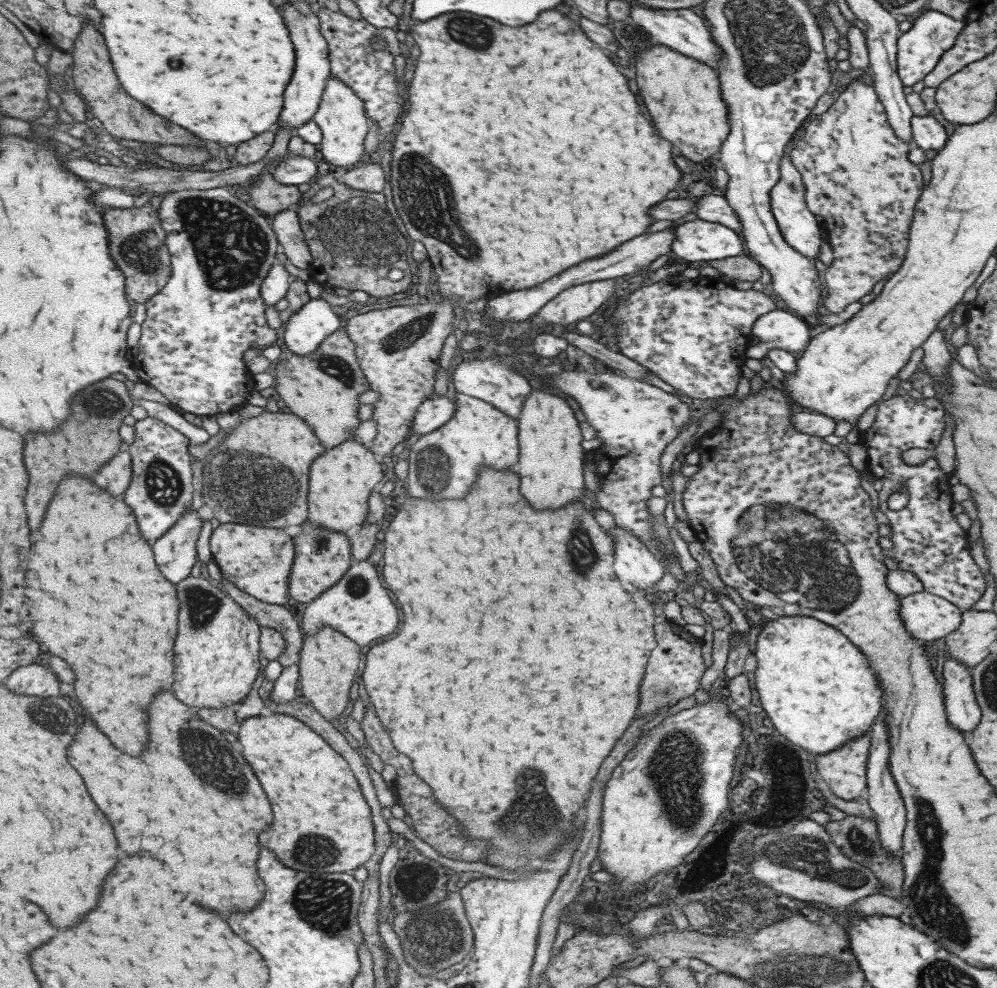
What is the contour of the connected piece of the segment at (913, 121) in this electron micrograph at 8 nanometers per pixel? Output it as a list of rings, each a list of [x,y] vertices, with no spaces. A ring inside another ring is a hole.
[[[913,115],[910,118],[910,131],[915,144],[924,150],[938,150],[944,145],[948,137],[949,126],[938,116]]]

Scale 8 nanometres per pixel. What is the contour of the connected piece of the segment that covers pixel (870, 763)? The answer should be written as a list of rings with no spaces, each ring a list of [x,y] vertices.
[[[886,720],[875,722],[869,732],[870,745],[868,748],[868,757],[866,760],[866,788],[864,796],[868,802],[869,808],[873,811],[876,824],[877,839],[881,849],[887,853],[898,855],[901,849],[902,832],[906,823],[906,810],[900,793],[892,776],[888,772],[888,756],[890,751],[887,740]]]

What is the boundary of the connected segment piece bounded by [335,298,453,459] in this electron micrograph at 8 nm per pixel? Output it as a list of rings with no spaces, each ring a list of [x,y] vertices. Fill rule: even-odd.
[[[449,301],[440,303],[419,302],[413,305],[393,306],[386,309],[374,309],[362,314],[353,314],[353,305],[346,303],[335,307],[335,312],[341,317],[347,317],[346,331],[357,344],[357,354],[362,362],[362,370],[367,380],[371,382],[371,391],[378,392],[380,397],[373,403],[373,421],[377,423],[376,437],[369,442],[370,449],[381,459],[386,459],[393,448],[397,448],[411,434],[415,424],[418,408],[433,395],[437,370],[441,367],[441,354],[447,335],[452,330],[453,311]]]

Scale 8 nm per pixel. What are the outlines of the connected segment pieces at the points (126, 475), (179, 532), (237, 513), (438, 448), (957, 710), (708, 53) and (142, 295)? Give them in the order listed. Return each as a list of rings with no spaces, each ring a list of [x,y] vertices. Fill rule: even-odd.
[[[122,451],[103,465],[95,482],[105,490],[109,490],[113,496],[119,496],[127,492],[132,478],[132,454],[130,451]]]
[[[191,507],[163,538],[155,542],[159,568],[163,568],[163,574],[175,584],[191,577],[193,566],[198,564],[197,542],[203,522],[205,518]]]
[[[265,411],[254,418],[243,420],[227,431],[225,440],[209,452],[202,467],[203,501],[214,513],[215,524],[237,522],[269,528],[287,528],[309,520],[307,496],[310,493],[310,468],[315,459],[328,451],[312,426],[293,412],[287,414]]]
[[[455,392],[454,413],[447,425],[439,428],[431,434],[422,435],[416,440],[411,454],[409,454],[409,492],[410,497],[415,498],[461,498],[471,482],[475,480],[475,474],[481,464],[495,464],[497,470],[507,470],[517,462],[518,440],[516,437],[516,420],[505,416],[494,405],[487,401],[479,400],[467,395]]]
[[[944,657],[941,670],[947,720],[956,730],[971,732],[979,722],[981,711],[975,700],[970,671],[953,657]]]
[[[633,5],[631,8],[631,21],[642,27],[645,33],[659,45],[669,47],[672,51],[680,52],[697,62],[712,68],[715,72],[720,59],[720,50],[712,40],[710,29],[702,17],[696,16],[688,9],[645,8],[645,5]]]
[[[147,202],[142,207],[109,208],[104,212],[104,219],[110,232],[112,255],[126,273],[126,294],[130,300],[145,305],[165,288],[174,271],[161,216]]]

